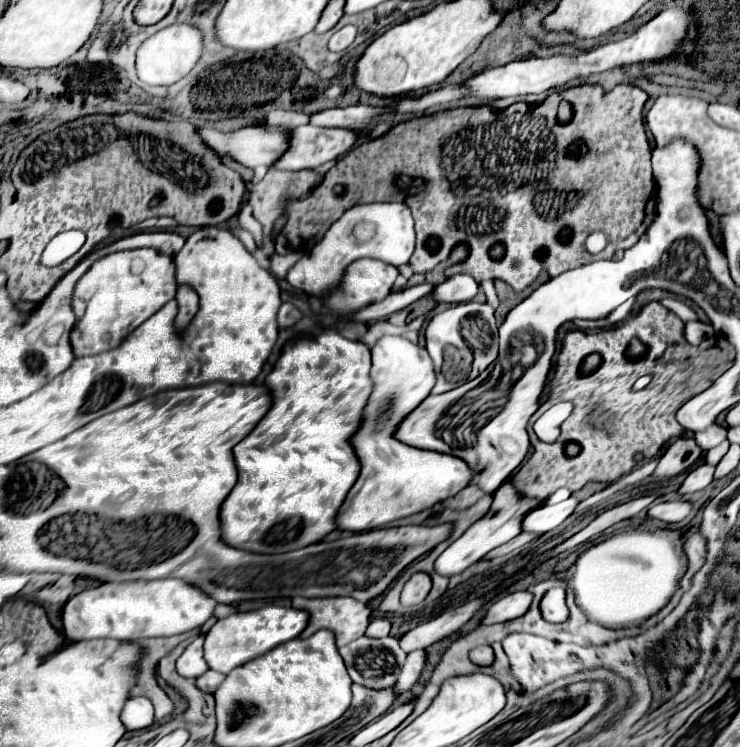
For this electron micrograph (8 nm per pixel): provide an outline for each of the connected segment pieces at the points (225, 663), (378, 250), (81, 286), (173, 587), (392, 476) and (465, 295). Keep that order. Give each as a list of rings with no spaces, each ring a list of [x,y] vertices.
[[[268,603],[264,607],[237,613],[232,613],[212,625],[212,629],[206,633],[204,641],[204,659],[210,665],[210,669],[220,673],[230,673],[234,667],[240,667],[270,649],[278,647],[280,643],[286,643],[290,639],[296,639],[304,627],[308,625],[308,613],[292,607],[284,607],[276,603]]]
[[[402,203],[354,205],[328,229],[324,239],[316,243],[312,251],[304,253],[304,257],[289,270],[286,280],[296,289],[316,293],[320,297],[340,283],[344,269],[348,267],[348,263],[356,259],[374,257],[395,267],[407,264],[414,253],[414,241],[416,241],[414,221],[406,205]]]
[[[132,249],[98,259],[78,281],[74,315],[78,317],[70,343],[74,357],[86,357],[118,347],[130,331],[144,323],[160,305],[176,297],[174,259],[154,249]]]
[[[156,579],[132,583],[102,583],[100,587],[74,595],[62,613],[64,633],[72,641],[82,639],[142,639],[142,637],[170,637],[202,627],[214,613],[216,601],[208,599],[196,587],[188,587],[182,579]]]
[[[382,337],[372,349],[370,377],[374,381],[374,391],[364,409],[362,427],[352,437],[362,471],[336,519],[338,529],[346,531],[370,531],[384,527],[390,521],[426,511],[436,503],[454,497],[474,479],[474,471],[464,459],[438,451],[414,449],[392,439],[396,421],[400,421],[402,415],[408,415],[406,411],[416,407],[420,399],[430,395],[436,383],[432,359],[424,347],[410,343],[406,337]]]
[[[460,273],[460,275],[450,275],[446,281],[438,283],[430,297],[438,303],[464,303],[464,301],[470,301],[474,295],[478,293],[478,283],[466,275],[466,273]]]

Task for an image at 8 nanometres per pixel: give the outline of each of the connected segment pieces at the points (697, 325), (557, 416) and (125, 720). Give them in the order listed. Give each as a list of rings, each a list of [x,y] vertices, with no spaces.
[[[688,321],[688,323],[684,323],[684,339],[688,343],[692,343],[692,345],[700,345],[702,339],[712,337],[712,335],[714,335],[714,329],[708,323],[702,323],[702,321]]]
[[[556,403],[554,407],[550,407],[536,423],[534,423],[534,433],[538,435],[540,441],[544,443],[554,443],[560,435],[560,425],[562,421],[568,419],[568,415],[572,413],[572,403]]]
[[[144,697],[128,699],[122,707],[120,721],[126,727],[126,731],[150,727],[154,723],[154,719],[152,719],[152,707],[148,705],[148,699],[144,699]]]

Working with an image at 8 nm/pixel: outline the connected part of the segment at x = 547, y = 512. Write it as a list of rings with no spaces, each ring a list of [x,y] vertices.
[[[570,497],[558,505],[540,505],[534,511],[530,511],[524,521],[522,521],[522,531],[528,533],[548,533],[552,529],[556,529],[578,505],[578,499]]]

